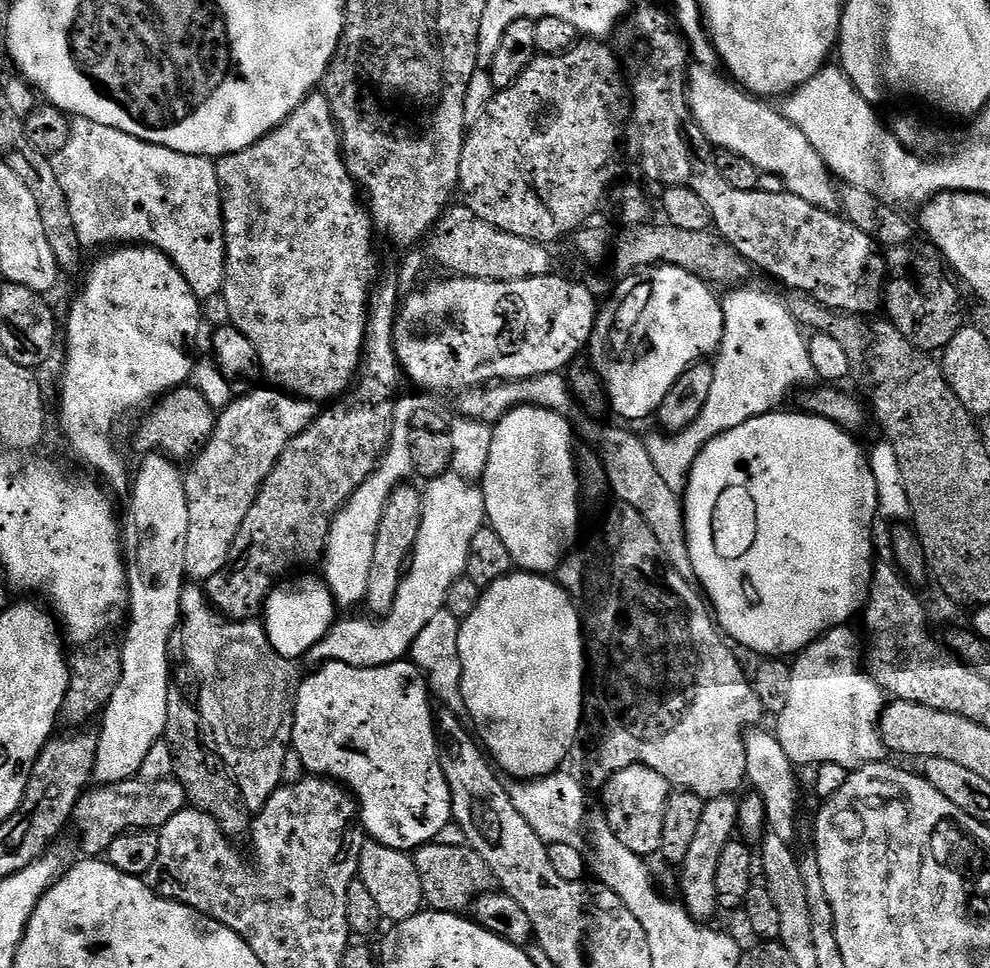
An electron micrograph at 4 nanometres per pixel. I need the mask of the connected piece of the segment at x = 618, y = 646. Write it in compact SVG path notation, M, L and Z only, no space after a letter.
M625 504L616 506L616 509L609 514L604 529L588 545L586 544L569 552L554 573L556 583L564 588L573 604L576 605L576 609L580 611L580 619L586 633L586 656L590 661L590 691L586 696L578 747L570 756L572 775L585 788L600 790L610 777L618 774L618 770L626 770L626 766L641 764L650 770L658 770L658 774L662 774L662 778L666 778L666 782L673 789L693 792L704 800L739 793L739 788L745 787L748 779L744 738L750 726L759 725L756 723L759 722L760 716L765 715L765 710L762 702L758 702L758 694L752 689L749 673L744 673L739 658L728 649L729 641L722 635L705 597L699 591L696 593L692 589L693 581L682 578L682 574L678 574L678 570L670 566L670 562L662 554L662 546L658 546L658 538L654 538L654 530L646 526L646 518L642 518L642 514L638 514L638 510L630 506Z

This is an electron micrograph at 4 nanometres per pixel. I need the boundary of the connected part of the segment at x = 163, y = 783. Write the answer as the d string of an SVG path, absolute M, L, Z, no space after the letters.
M140 778L124 780L121 784L98 786L84 793L76 804L74 828L80 831L80 840L89 857L105 855L114 842L127 832L137 830L159 830L174 814L178 814L188 804L188 795L175 778L145 782Z

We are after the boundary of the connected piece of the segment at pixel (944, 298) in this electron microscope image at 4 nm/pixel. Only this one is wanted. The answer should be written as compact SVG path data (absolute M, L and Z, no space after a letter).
M912 246L887 249L886 316L900 333L911 339L913 346L936 354L965 327L964 308L960 305L959 290L944 277L946 268L941 257L923 256L914 249Z

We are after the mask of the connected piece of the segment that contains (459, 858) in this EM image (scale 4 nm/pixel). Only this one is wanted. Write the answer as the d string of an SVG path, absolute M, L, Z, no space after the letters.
M435 842L423 844L415 849L414 859L418 866L418 878L422 878L424 903L431 911L467 913L478 898L497 887L496 876L490 866L486 866L482 854L468 845L444 846Z

